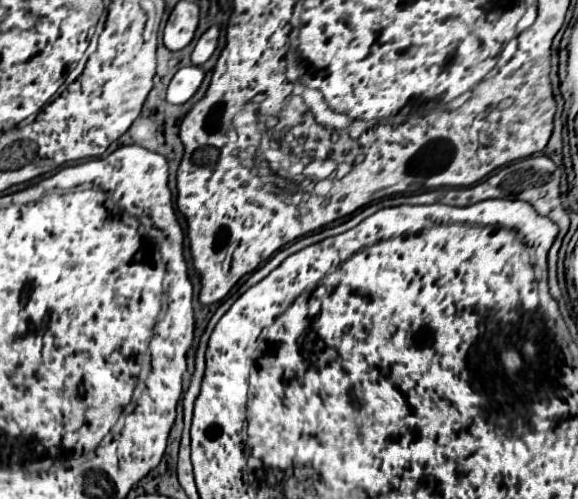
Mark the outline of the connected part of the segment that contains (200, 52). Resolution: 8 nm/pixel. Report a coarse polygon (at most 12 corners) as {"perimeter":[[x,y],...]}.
{"perimeter":[[209,28],[195,44],[193,64],[203,64],[217,48],[219,28]]}

